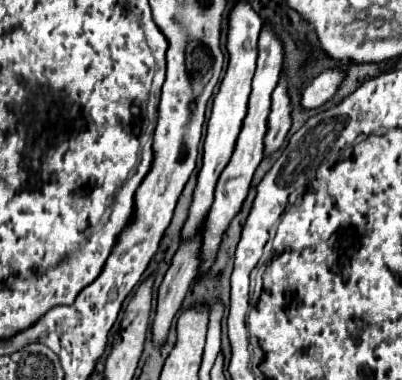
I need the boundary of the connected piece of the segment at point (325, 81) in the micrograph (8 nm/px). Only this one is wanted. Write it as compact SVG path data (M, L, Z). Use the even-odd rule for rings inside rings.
M329 68L325 72L321 72L303 92L303 98L301 98L301 104L303 108L307 110L313 110L313 108L319 108L323 106L341 86L345 78L345 70L343 68Z

